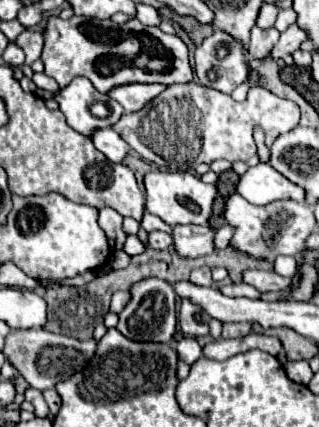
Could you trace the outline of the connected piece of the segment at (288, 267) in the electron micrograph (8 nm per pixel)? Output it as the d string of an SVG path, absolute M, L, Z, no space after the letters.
M279 256L277 260L275 260L275 272L279 274L279 276L295 276L297 274L297 258L289 258L289 256Z

